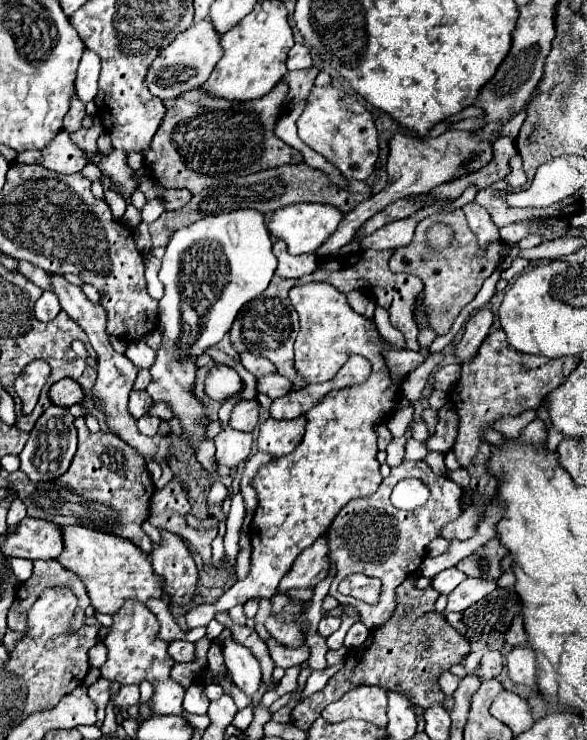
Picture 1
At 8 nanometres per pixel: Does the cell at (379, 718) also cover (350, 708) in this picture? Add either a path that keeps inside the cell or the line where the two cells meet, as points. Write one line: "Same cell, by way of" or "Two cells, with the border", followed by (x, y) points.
Same cell, by way of (355, 712)

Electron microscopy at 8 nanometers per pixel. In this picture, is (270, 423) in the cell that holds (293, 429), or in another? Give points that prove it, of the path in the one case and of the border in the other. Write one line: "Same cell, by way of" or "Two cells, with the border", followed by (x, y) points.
Same cell, by way of (281, 429)

